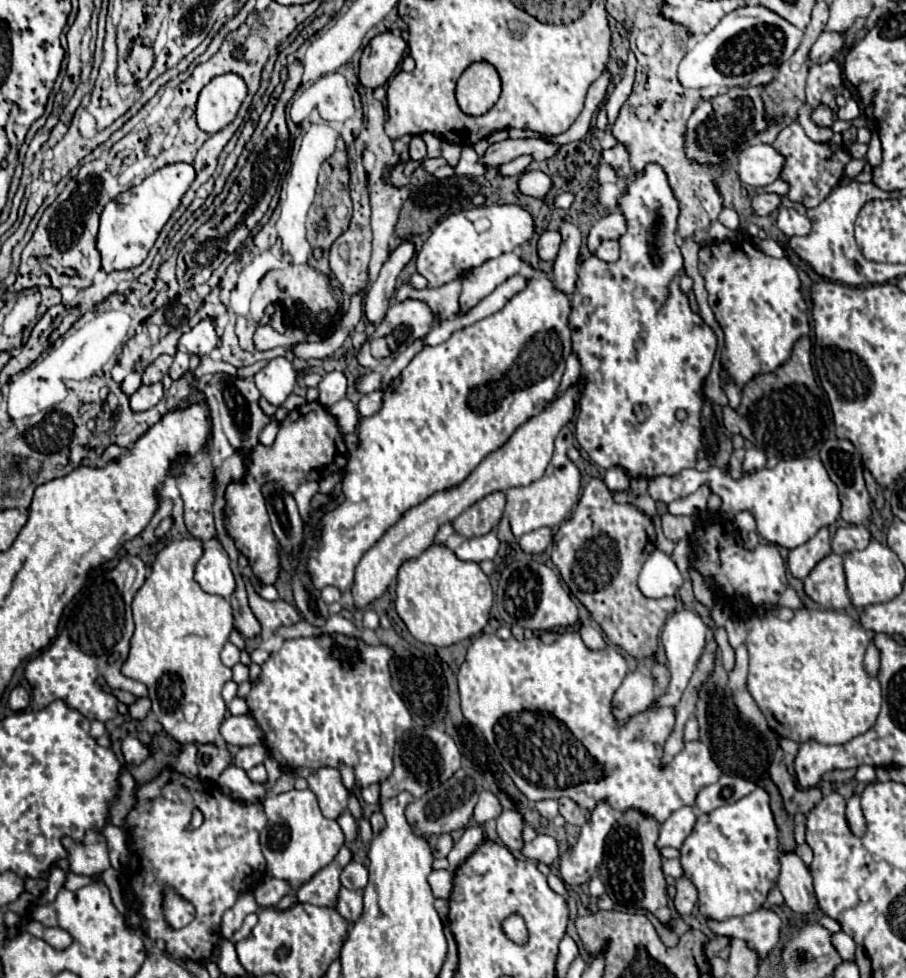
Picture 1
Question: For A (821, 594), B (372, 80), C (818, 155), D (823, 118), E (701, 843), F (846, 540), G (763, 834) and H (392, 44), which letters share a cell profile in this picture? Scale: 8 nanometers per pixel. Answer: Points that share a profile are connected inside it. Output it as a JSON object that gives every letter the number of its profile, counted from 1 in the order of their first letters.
{"A":1,"B":2,"C":3,"D":4,"E":5,"F":6,"G":5,"H":2}

